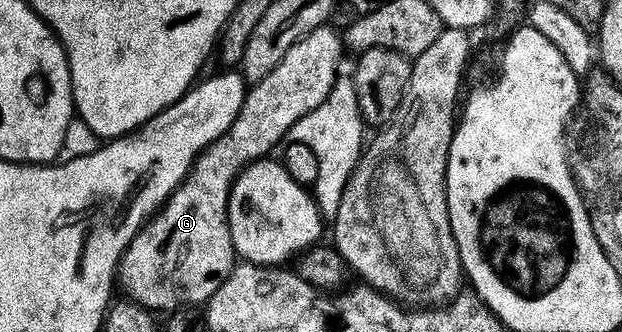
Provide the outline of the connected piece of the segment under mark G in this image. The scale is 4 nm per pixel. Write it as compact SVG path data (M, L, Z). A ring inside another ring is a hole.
M324 26L312 30L311 33L305 34L299 41L293 43L293 46L286 51L284 58L281 62L277 63L277 66L270 70L269 74L266 74L265 78L257 81L257 83L248 87L245 98L241 102L241 110L239 111L239 117L233 122L233 126L229 126L229 130L225 130L225 134L221 134L218 138L212 142L208 148L200 154L195 160L195 164L189 170L186 180L183 180L177 186L177 190L167 199L166 204L151 217L150 220L144 224L143 229L133 238L133 242L129 242L129 246L123 251L123 256L119 260L119 271L117 273L117 284L121 289L124 288L126 299L134 300L145 309L156 310L155 308L167 308L166 310L183 310L188 306L195 306L191 304L199 304L199 306L206 305L207 299L211 297L217 290L217 286L221 286L221 282L226 276L231 273L232 268L237 263L237 257L235 254L235 247L233 246L233 238L229 234L229 218L227 217L227 207L229 206L229 194L231 193L231 187L237 177L244 172L245 169L252 164L254 160L262 160L270 157L271 152L275 147L278 149L280 145L287 139L287 132L295 123L310 111L316 110L317 106L321 106L326 100L326 96L333 90L335 79L340 75L341 69L339 69L339 63L343 60L343 52L345 53L344 37L338 32L335 33L331 26Z

